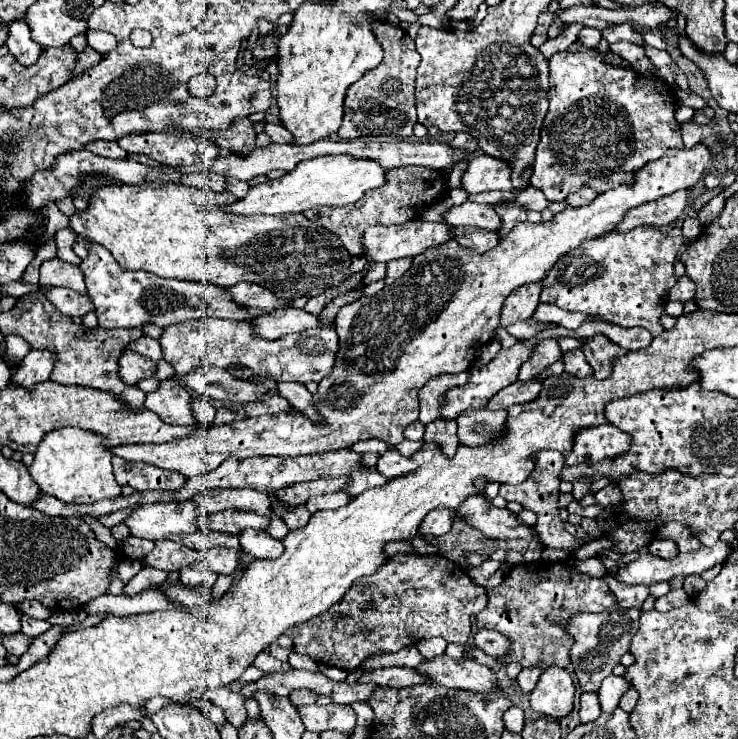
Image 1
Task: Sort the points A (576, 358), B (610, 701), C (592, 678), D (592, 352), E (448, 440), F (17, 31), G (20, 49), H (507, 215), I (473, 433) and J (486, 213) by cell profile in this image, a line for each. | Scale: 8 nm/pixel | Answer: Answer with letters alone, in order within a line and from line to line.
A
B
C
D
E
F G
H
I
J

